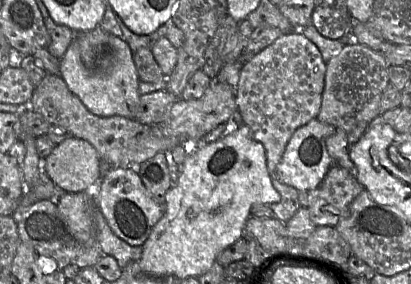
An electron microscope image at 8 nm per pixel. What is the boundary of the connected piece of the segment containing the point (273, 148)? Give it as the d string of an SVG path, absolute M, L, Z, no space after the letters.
M300 30L282 34L242 65L235 87L237 109L242 124L251 129L253 139L261 143L265 149L267 170L271 179L277 178L277 166L293 133L317 117L325 87L326 69L327 63L323 60L320 50Z

